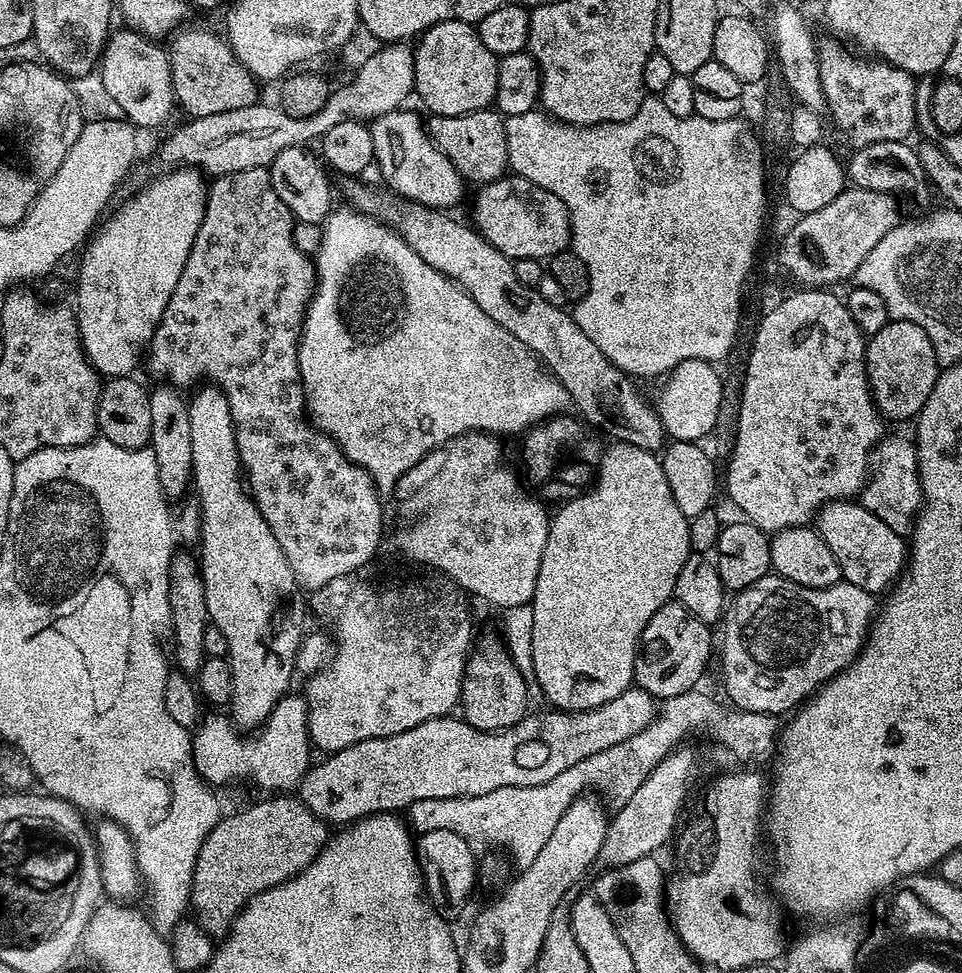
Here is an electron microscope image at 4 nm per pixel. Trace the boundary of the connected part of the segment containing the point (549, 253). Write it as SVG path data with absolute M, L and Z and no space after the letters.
M505 174L499 180L483 185L477 192L480 193L476 196L476 205L472 208L473 218L471 217L474 227L486 238L486 242L490 242L490 246L502 250L502 254L506 254L509 260L534 258L544 262L560 252L569 251L572 227L566 206L562 198L558 198L558 194L550 194L550 190L542 190L542 186L530 182L525 176L515 174Z

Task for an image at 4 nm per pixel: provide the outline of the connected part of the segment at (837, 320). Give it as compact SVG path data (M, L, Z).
M804 288L803 290L796 290L800 292L792 292L785 300L780 300L772 309L770 307L763 313L763 316L759 320L756 326L756 336L752 340L752 349L749 352L749 365L746 367L746 382L742 386L742 402L741 402L741 414L738 416L738 424L736 430L736 439L733 442L733 448L730 455L727 457L726 463L728 463L728 496L734 503L740 507L740 512L747 523L758 526L761 530L769 534L775 534L786 530L787 528L798 528L807 525L809 521L815 517L816 513L826 504L831 504L834 500L846 500L849 498L859 497L869 475L870 475L870 457L873 455L874 449L886 435L886 421L881 416L878 409L876 409L876 403L872 401L872 391L868 385L868 375L866 374L866 366L864 365L864 345L866 343L866 337L863 332L858 330L858 326L854 326L854 320L850 318L850 312L845 306L843 299L838 295L835 296L835 291L825 290L822 288Z

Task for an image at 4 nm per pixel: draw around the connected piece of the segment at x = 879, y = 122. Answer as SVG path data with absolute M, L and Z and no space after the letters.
M839 43L819 49L822 94L826 98L827 115L832 115L836 128L845 132L856 148L874 142L907 141L916 119L917 77L892 64L865 58L855 51L843 52Z

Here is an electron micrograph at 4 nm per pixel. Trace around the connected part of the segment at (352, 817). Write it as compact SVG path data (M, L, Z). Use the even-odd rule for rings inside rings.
M633 686L625 690L618 698L606 702L606 706L600 706L590 712L547 711L533 711L531 714L525 716L524 719L519 720L514 726L504 728L500 732L483 732L474 726L470 726L463 718L456 717L455 720L455 715L449 714L422 722L410 730L402 730L402 734L390 734L386 738L370 738L366 742L354 742L354 746L346 746L342 750L325 755L323 757L324 761L321 764L313 763L309 767L308 772L300 779L298 799L317 818L327 822L329 825L335 826L335 824L340 824L336 826L347 826L355 821L363 820L365 816L375 816L377 812L399 813L401 810L406 810L414 802L422 802L422 798L481 796L482 794L490 794L490 790L498 790L502 786L542 786L542 782L550 782L550 778L558 778L558 774L562 774L562 770L566 770L570 766L574 766L578 762L590 758L590 754L598 754L602 750L610 750L610 746L618 746L618 742L626 742L626 738L630 738L634 734L646 730L646 726L650 726L650 722L658 714L658 701L656 697L651 696L646 690Z

